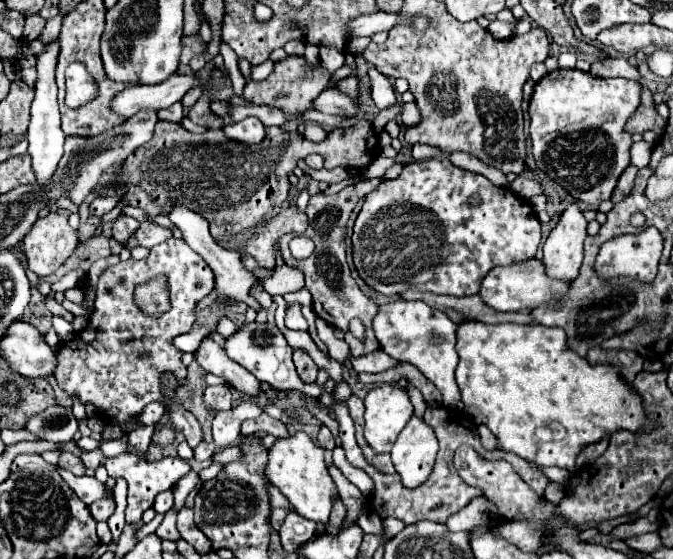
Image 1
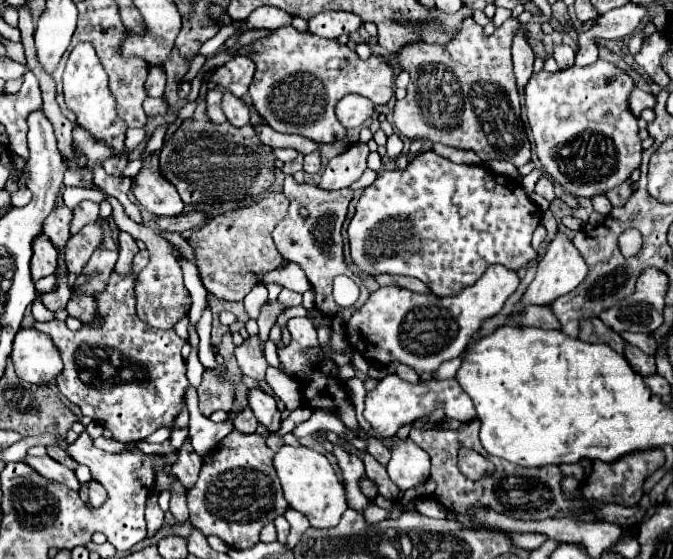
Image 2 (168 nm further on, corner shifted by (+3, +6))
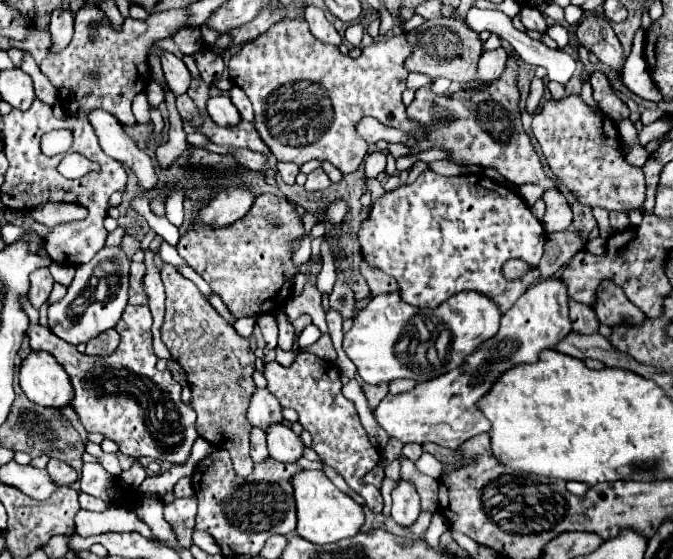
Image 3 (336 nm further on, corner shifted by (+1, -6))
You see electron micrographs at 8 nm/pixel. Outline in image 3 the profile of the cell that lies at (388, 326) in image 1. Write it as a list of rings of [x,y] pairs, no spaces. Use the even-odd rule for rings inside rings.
[[[397,292],[381,294],[371,298],[357,314],[353,328],[345,334],[343,350],[367,384],[391,382],[395,378],[427,382],[459,368],[465,362],[465,356],[473,354],[479,344],[497,332],[499,320],[501,310],[497,304],[479,292],[461,292],[435,310],[413,308],[411,304],[405,304]],[[433,354],[437,362],[433,362]]]

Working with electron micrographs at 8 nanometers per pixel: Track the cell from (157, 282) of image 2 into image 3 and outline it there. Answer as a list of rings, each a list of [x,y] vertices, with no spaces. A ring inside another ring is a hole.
[[[163,264],[161,280],[167,294],[161,336],[171,356],[187,372],[187,382],[193,392],[191,406],[197,412],[197,432],[213,446],[229,450],[235,472],[247,476],[253,470],[253,460],[249,458],[251,424],[245,420],[245,410],[255,390],[251,378],[255,370],[255,354],[251,352],[249,342],[215,312],[197,286],[181,276],[175,266]]]

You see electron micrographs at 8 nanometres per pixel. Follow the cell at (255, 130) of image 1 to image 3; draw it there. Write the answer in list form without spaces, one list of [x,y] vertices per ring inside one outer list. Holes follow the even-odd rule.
[[[213,96],[207,102],[207,112],[213,118],[215,124],[221,124],[225,128],[231,128],[233,124],[237,124],[237,120],[241,120],[237,108],[233,106],[233,102],[229,100],[229,96]]]

